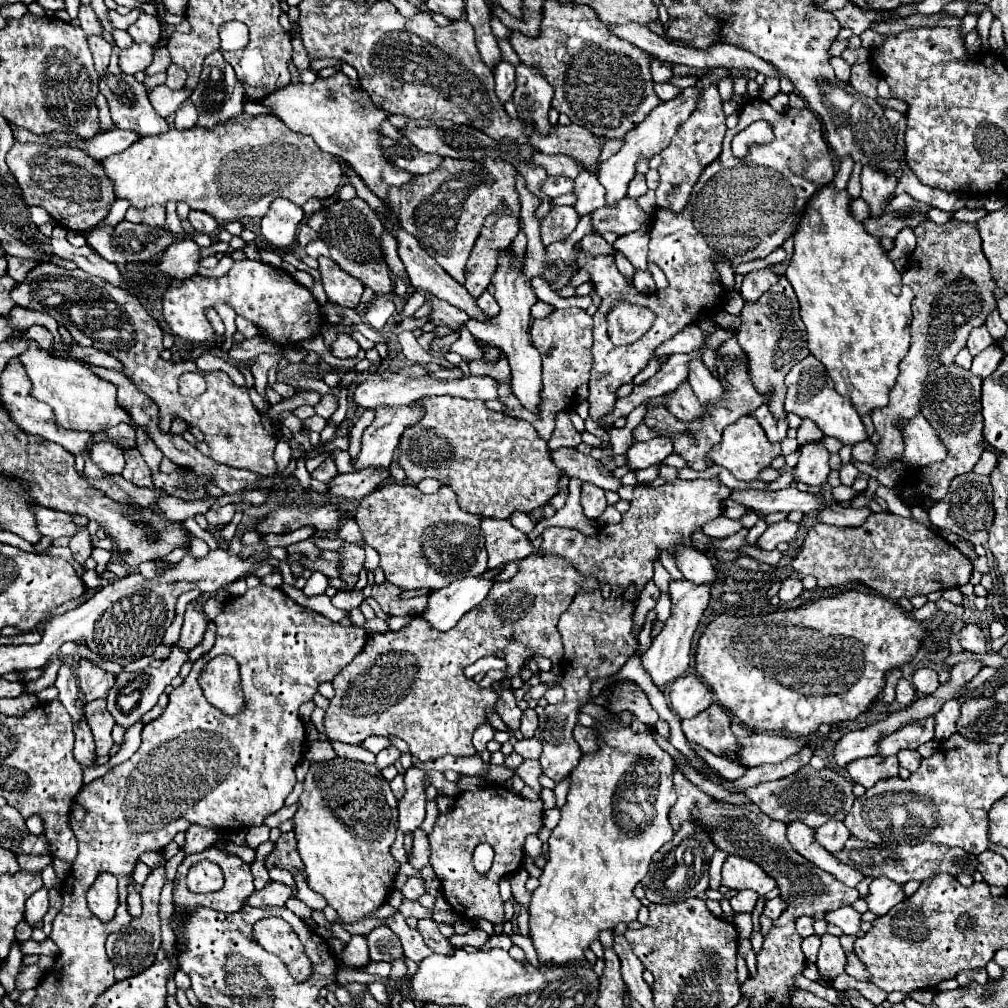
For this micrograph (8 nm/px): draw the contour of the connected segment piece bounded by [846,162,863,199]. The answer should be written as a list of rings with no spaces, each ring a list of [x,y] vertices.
[[[856,162],[854,164],[852,174],[846,187],[847,192],[849,192],[850,196],[853,199],[857,199],[860,197],[861,193],[860,173],[862,167],[863,166],[859,162]]]

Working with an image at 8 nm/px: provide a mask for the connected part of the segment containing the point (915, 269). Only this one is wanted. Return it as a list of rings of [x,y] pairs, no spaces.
[[[951,220],[943,226],[935,222],[923,222],[915,228],[917,248],[909,256],[903,282],[915,292],[913,298],[913,322],[911,322],[911,348],[899,364],[899,376],[889,390],[889,404],[873,410],[871,418],[881,442],[877,444],[877,466],[891,464],[903,454],[901,430],[895,426],[897,418],[913,418],[919,414],[919,402],[923,400],[923,380],[935,368],[949,366],[957,352],[965,348],[973,328],[983,326],[985,318],[997,308],[993,290],[997,284],[991,278],[989,262],[981,248],[981,236],[975,222]]]

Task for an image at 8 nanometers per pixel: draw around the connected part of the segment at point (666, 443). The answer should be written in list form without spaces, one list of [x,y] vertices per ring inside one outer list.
[[[651,438],[647,442],[635,442],[627,450],[627,466],[631,470],[643,470],[657,462],[663,462],[673,452],[673,442],[669,438]]]

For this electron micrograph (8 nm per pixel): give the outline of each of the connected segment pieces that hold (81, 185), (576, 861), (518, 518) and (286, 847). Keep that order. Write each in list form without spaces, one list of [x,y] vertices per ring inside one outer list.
[[[15,142],[7,152],[7,166],[23,190],[25,202],[29,206],[43,206],[53,220],[67,230],[87,232],[95,228],[105,220],[117,198],[113,194],[113,182],[105,178],[101,162],[71,146]]]
[[[611,712],[605,720],[595,720],[593,730],[599,740],[597,752],[583,754],[571,770],[567,804],[561,808],[561,820],[549,838],[549,862],[539,878],[541,886],[531,894],[531,940],[541,964],[573,964],[599,938],[599,930],[613,930],[619,922],[637,920],[641,902],[633,896],[633,888],[647,874],[653,854],[673,838],[669,810],[677,800],[673,790],[675,762],[655,742],[653,726],[639,722],[635,716],[625,724]]]
[[[515,512],[515,514],[511,514],[511,518],[509,518],[509,522],[513,524],[513,526],[517,526],[523,534],[531,534],[533,530],[535,530],[535,524],[533,524],[533,520],[527,516],[527,514],[521,514],[521,512]]]
[[[285,832],[279,836],[279,840],[275,842],[273,852],[265,858],[265,868],[271,870],[273,866],[285,868],[291,874],[299,872],[305,878],[305,870],[301,866],[301,858],[297,854],[297,842],[295,842],[295,834],[293,832]]]

